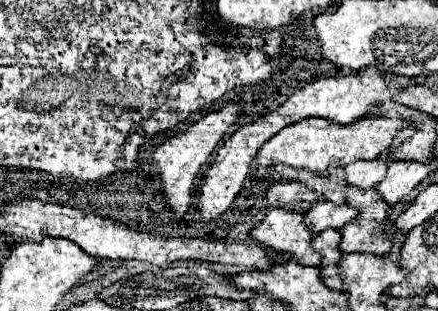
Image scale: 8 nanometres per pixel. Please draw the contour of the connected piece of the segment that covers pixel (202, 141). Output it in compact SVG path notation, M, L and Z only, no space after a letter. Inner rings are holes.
M225 104L221 110L211 112L207 116L203 116L199 122L195 122L189 130L185 130L183 134L177 134L173 138L169 138L163 146L159 146L153 154L155 164L159 166L161 172L161 180L163 180L163 194L167 204L171 206L171 210L175 212L177 218L183 218L185 212L189 210L191 202L193 202L193 184L197 178L197 172L201 170L201 166L207 162L209 154L213 152L213 148L217 146L217 142L223 138L223 134L227 132L227 128L231 124L235 124L235 120L241 114L241 106L239 104Z

